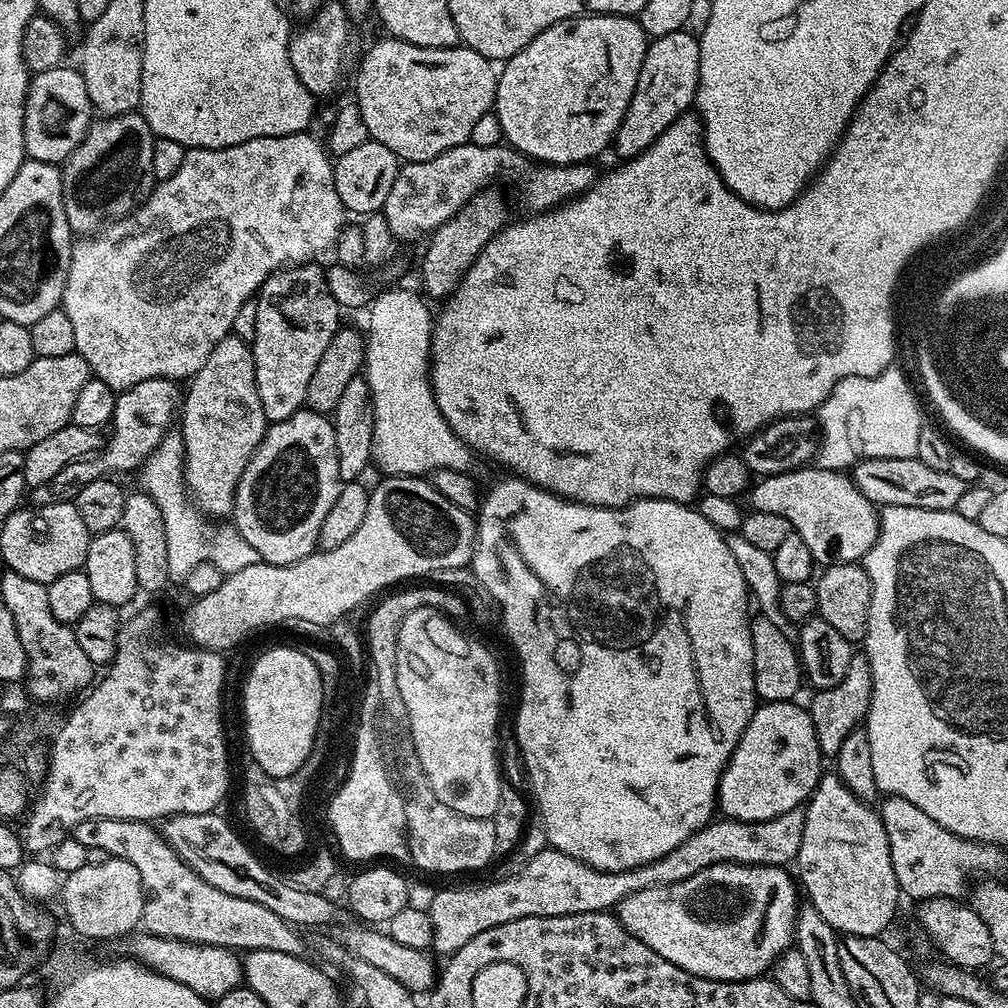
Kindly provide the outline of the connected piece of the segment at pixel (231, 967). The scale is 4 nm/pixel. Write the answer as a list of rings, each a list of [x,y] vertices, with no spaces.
[[[146,931],[133,935],[128,942],[127,955],[131,959],[166,978],[174,978],[174,982],[182,982],[182,986],[190,986],[194,994],[204,997],[209,1002],[218,1001],[222,994],[230,994],[230,990],[241,987],[244,965],[241,957],[233,949],[171,940]]]

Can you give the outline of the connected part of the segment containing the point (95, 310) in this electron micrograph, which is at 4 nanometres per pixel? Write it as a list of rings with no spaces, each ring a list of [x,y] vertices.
[[[305,130],[286,134],[285,136],[267,136],[254,138],[250,142],[242,142],[238,146],[225,148],[190,148],[184,153],[184,161],[174,178],[159,181],[153,187],[147,200],[132,213],[109,223],[95,234],[85,235],[72,245],[72,261],[66,278],[66,290],[62,307],[74,325],[75,352],[86,358],[91,375],[97,380],[106,382],[115,392],[125,392],[138,382],[146,382],[150,378],[166,378],[177,382],[187,381],[210,358],[210,350],[222,342],[222,338],[230,335],[234,326],[234,318],[238,310],[242,310],[242,302],[253,299],[261,286],[274,273],[285,266],[295,266],[315,261],[324,251],[335,249],[338,234],[346,227],[346,213],[342,206],[342,198],[338,198],[338,190],[334,190],[333,161],[320,144]]]

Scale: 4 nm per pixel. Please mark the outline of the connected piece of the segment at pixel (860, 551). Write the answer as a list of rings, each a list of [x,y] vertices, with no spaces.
[[[817,466],[795,468],[786,474],[757,479],[751,485],[751,496],[755,511],[782,514],[790,522],[792,531],[806,542],[817,565],[863,561],[864,555],[876,545],[880,533],[877,505],[871,504],[866,494],[856,488],[851,475],[843,471]]]

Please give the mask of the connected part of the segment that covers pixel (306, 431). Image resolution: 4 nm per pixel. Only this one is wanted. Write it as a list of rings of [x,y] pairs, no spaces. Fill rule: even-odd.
[[[301,410],[290,418],[269,423],[262,442],[254,450],[234,494],[231,523],[254,550],[258,550],[265,564],[293,564],[306,558],[318,548],[318,530],[326,518],[341,486],[338,474],[338,445],[334,443],[334,426],[323,412]]]

